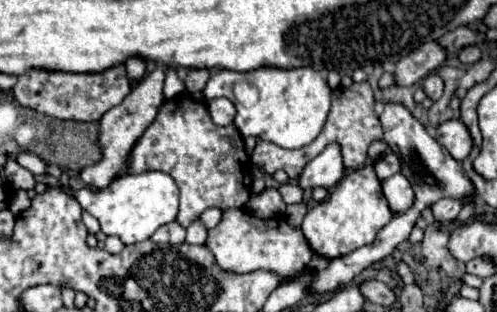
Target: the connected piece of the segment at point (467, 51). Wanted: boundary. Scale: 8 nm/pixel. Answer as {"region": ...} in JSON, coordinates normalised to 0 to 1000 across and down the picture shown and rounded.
{"region":[[[944,144],[944,151],[928,157],[928,170],[924,170],[924,196],[936,202],[936,208],[948,208],[948,202],[964,196],[964,183],[968,183],[968,163],[964,163],[960,144]]]}

